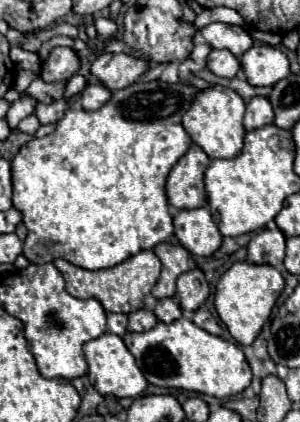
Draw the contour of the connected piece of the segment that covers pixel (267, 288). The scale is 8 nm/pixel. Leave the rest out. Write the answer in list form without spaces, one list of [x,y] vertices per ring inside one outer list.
[[[236,261],[216,283],[216,311],[230,335],[240,345],[250,345],[260,333],[262,325],[272,313],[276,299],[284,289],[284,277],[272,265],[256,265],[250,261]]]

